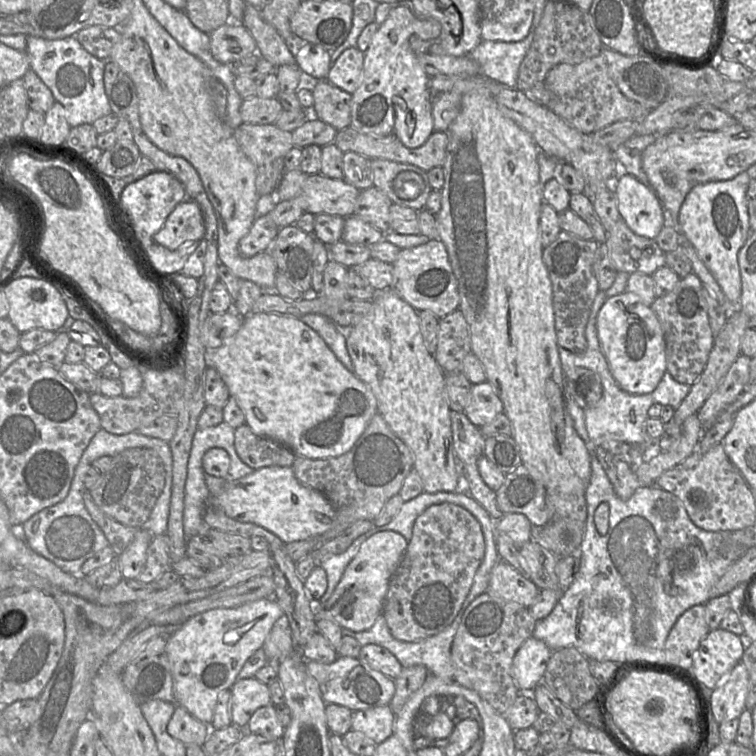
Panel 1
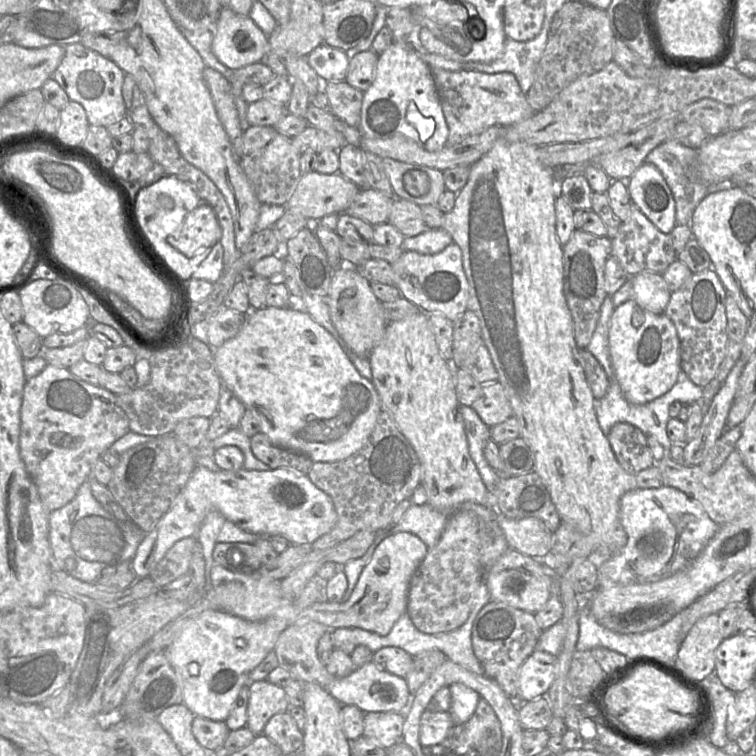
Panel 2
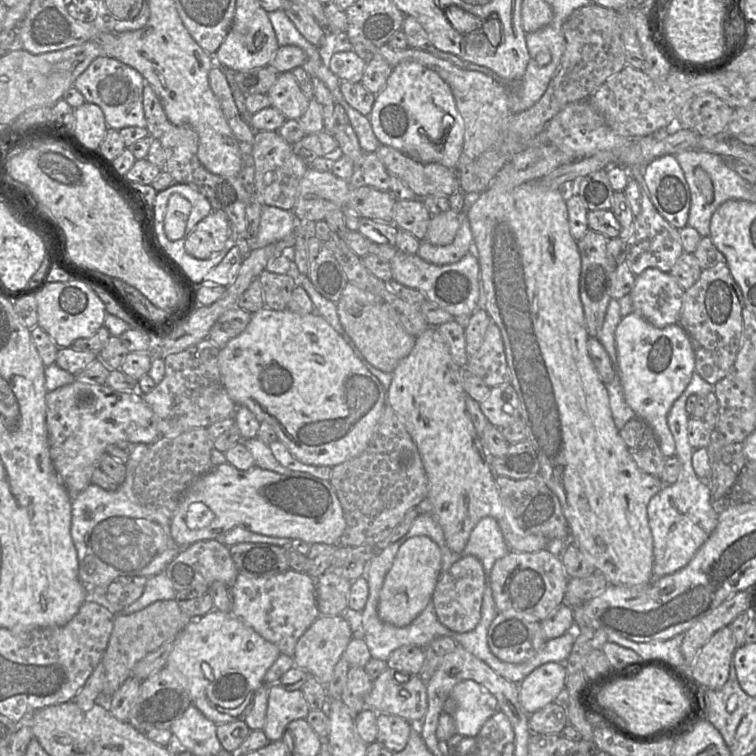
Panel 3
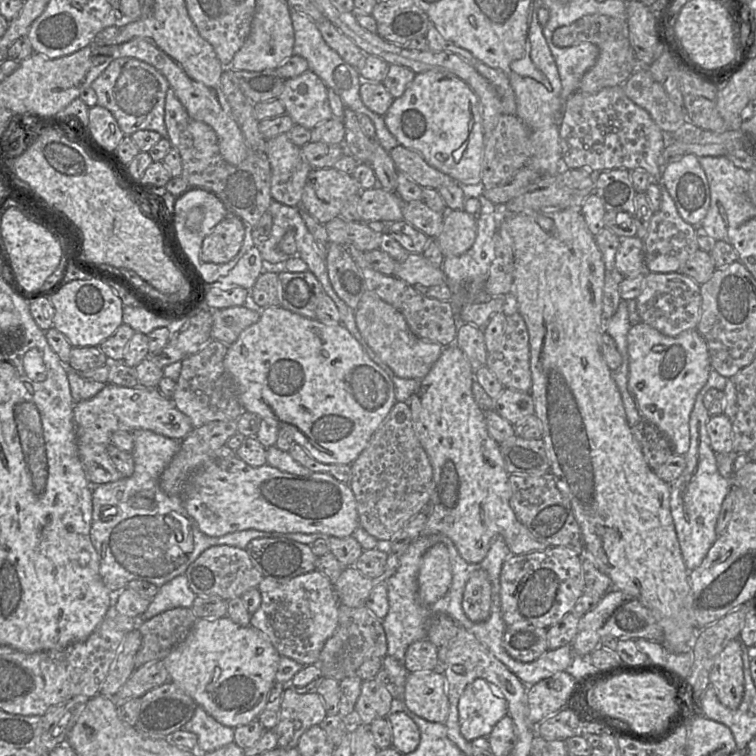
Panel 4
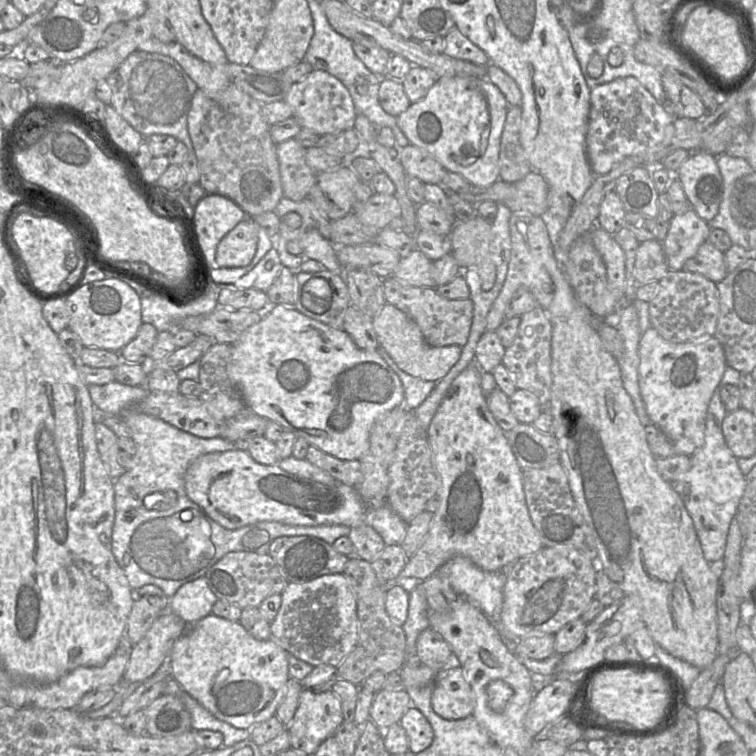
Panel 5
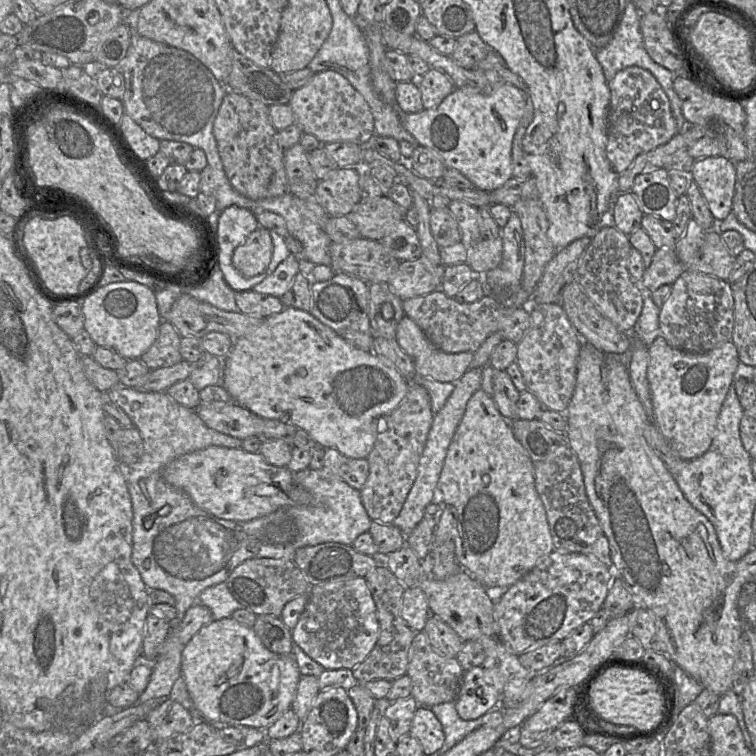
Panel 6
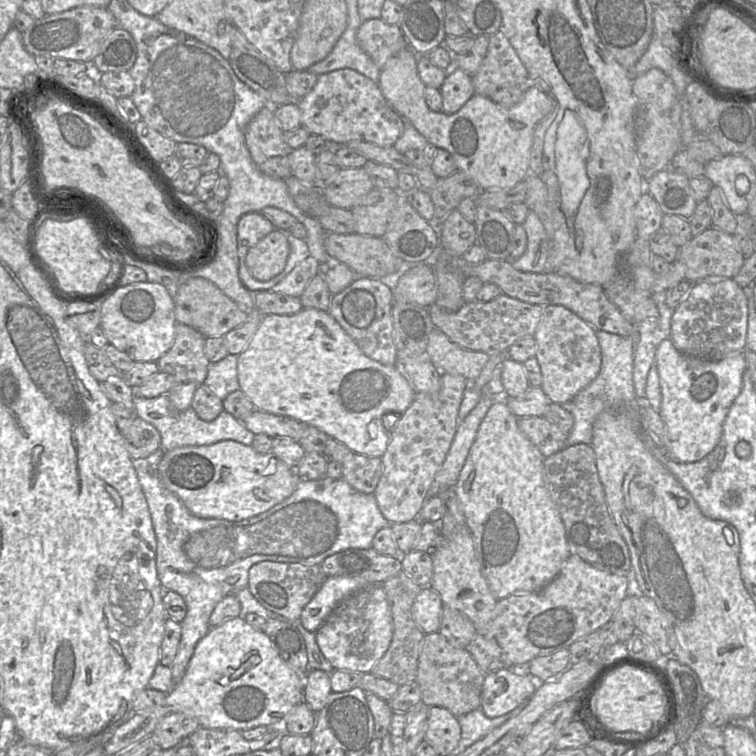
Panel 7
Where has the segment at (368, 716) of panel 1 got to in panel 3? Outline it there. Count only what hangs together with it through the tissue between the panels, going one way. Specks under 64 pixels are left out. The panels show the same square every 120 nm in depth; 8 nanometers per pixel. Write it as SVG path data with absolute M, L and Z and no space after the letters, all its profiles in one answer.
M377 715L377 741L389 751L395 753L402 751L410 738L411 726L405 719L391 715Z

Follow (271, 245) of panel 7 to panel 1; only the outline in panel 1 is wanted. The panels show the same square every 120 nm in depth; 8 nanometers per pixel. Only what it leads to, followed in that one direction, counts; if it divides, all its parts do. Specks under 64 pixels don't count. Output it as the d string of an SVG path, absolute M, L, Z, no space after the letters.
M186 197L175 206L153 239L169 250L177 250L184 243L200 241L204 236L202 210L195 201Z

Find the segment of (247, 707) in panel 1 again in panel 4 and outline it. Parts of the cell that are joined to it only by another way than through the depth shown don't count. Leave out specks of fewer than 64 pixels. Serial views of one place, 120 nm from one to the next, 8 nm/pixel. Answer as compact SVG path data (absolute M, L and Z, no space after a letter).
M286 686L282 692L278 722L273 729L267 731L273 731L276 734L278 747L296 748L302 734L310 727L319 725L326 716L327 713L324 707L324 703L317 693L297 693L293 689Z

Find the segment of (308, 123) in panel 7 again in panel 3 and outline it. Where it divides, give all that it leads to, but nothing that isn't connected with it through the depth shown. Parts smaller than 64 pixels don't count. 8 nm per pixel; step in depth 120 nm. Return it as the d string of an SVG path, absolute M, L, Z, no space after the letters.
M292 72L280 73L267 96L271 101L271 107L279 110L287 119L293 120L302 117L310 102Z

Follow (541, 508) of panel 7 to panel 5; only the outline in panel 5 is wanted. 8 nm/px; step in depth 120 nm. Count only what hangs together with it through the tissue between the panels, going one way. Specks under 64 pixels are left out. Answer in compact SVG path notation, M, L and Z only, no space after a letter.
M472 363L452 381L426 430L439 477L438 509L433 513L429 532L421 547L409 558L398 577L384 582L385 588L400 586L410 592L457 556L468 559L484 571L496 572L509 568L516 560L532 555L544 547L527 508L523 470L517 463L505 432L488 409L480 383L480 370Z

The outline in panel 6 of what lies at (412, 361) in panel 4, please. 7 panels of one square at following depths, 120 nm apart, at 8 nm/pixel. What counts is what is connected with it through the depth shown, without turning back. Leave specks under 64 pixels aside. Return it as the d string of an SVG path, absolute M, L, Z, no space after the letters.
M404 316L396 330L400 347L414 362L418 376L439 382L457 382L470 368L472 352L446 353L438 349L408 316Z

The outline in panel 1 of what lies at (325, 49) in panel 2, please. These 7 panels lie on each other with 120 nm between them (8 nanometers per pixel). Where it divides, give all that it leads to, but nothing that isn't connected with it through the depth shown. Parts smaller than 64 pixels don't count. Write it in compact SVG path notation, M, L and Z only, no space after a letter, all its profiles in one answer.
M303 43L294 51L295 64L310 80L326 80L333 63L329 51L310 43Z

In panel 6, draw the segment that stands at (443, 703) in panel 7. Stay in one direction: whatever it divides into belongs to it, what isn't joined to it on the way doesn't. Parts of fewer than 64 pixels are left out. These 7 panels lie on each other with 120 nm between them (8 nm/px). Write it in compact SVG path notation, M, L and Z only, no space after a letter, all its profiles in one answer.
M417 632L409 651L406 675L412 681L412 697L420 706L432 707L454 702L458 696L465 671L456 657L445 657L436 652L424 632Z

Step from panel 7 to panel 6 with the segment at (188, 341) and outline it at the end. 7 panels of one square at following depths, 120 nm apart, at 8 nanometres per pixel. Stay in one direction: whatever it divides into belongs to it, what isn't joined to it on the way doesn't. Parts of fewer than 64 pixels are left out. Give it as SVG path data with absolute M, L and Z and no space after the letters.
M162 321L155 342L139 360L150 370L179 363L183 360L179 352L181 338L171 323Z

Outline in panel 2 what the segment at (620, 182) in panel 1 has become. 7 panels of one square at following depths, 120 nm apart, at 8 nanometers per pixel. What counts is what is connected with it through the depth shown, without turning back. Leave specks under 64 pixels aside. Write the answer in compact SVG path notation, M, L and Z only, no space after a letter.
M644 163L627 178L631 202L665 234L677 225L673 194L660 170Z

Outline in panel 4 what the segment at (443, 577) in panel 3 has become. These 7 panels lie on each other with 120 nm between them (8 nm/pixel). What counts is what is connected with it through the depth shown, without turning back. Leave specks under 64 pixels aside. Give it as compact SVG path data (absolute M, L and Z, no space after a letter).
M483 569L474 571L467 581L462 598L462 609L466 617L479 623L490 614L491 583Z

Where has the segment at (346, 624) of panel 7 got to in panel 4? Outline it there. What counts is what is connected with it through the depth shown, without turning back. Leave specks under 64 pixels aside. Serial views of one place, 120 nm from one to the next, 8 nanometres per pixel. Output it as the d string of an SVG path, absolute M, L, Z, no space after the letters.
M315 570L287 581L263 579L257 589L262 601L259 609L251 615L250 627L259 630L280 656L303 666L317 665L325 642L339 623L340 604L334 584Z

